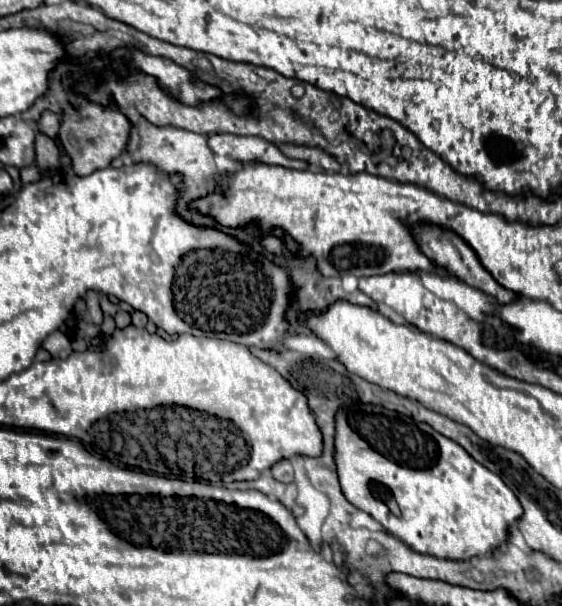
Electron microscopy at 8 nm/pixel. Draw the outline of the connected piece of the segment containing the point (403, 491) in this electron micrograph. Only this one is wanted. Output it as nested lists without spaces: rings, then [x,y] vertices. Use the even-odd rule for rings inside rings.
[[[352,405],[352,407],[344,407],[340,409],[340,413],[336,415],[336,465],[338,465],[338,477],[340,477],[340,485],[344,489],[344,495],[348,497],[348,501],[366,511],[368,515],[372,515],[390,535],[402,539],[410,549],[418,551],[418,553],[426,553],[426,555],[432,555],[432,557],[438,557],[438,559],[456,559],[456,561],[468,561],[472,557],[478,557],[478,555],[484,555],[498,547],[502,547],[504,543],[508,543],[508,535],[510,531],[516,527],[516,523],[522,519],[522,505],[520,501],[516,499],[516,495],[512,493],[512,489],[492,471],[484,469],[478,461],[474,461],[468,453],[464,453],[464,449],[460,449],[460,445],[456,445],[452,439],[436,433],[430,425],[424,425],[424,423],[416,423],[412,421],[412,417],[406,417],[406,415],[400,415],[400,413],[392,413],[388,409],[380,409],[376,405]],[[388,489],[390,489],[390,495],[396,499],[400,511],[402,511],[402,517],[394,517],[388,507],[386,507],[386,501],[384,501],[384,495],[388,495]]]

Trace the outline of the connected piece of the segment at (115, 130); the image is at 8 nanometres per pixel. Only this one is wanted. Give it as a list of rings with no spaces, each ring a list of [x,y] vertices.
[[[78,99],[76,103],[80,105],[80,109],[64,115],[64,119],[62,119],[60,141],[72,159],[76,175],[88,175],[96,169],[108,167],[110,161],[120,155],[120,151],[124,149],[124,145],[128,141],[130,121],[112,103],[108,107],[92,105],[84,99]]]

